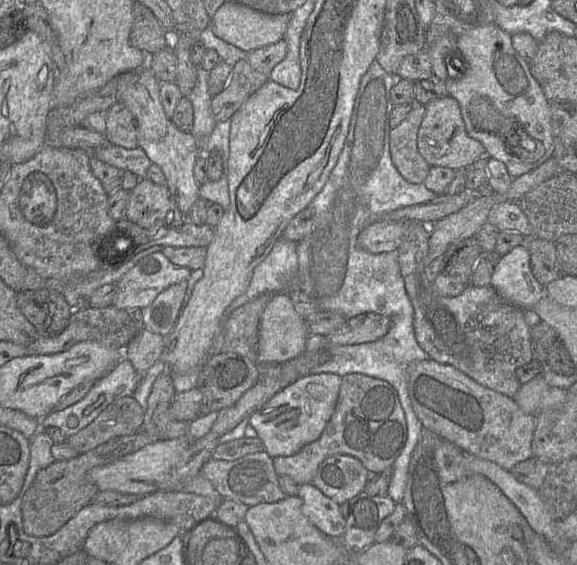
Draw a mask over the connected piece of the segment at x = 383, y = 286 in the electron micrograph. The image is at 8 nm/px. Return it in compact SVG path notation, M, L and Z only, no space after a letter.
M376 59L373 60L361 78L348 135L338 161L324 187L309 205L315 215L311 231L298 242L282 237L278 239L268 255L255 267L246 291L225 310L224 324L232 311L256 297L264 293L286 292L295 276L300 290L324 311L339 313L347 319L367 313L391 318L389 332L377 341L330 346L329 360L312 369L312 373L333 373L340 377L359 373L387 381L395 388L406 418L407 440L393 464L387 496L395 503L402 503L410 460L423 429L409 397L407 368L413 362L431 358L415 338L414 310L400 273L398 251L373 254L358 244L360 232L379 221L382 215L426 203L437 196L423 183L406 181L391 160L389 118L394 105L390 91L397 79L385 71Z

